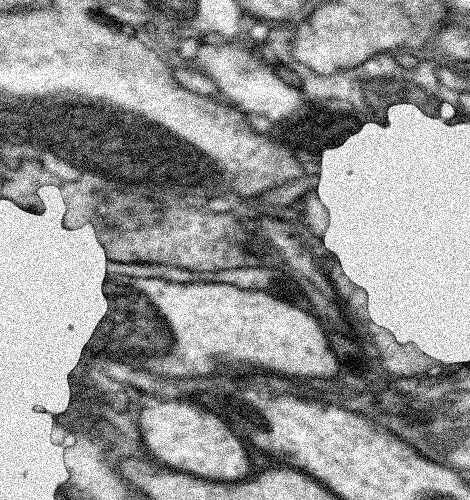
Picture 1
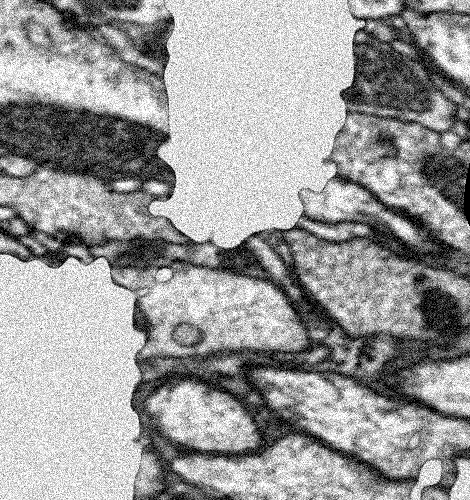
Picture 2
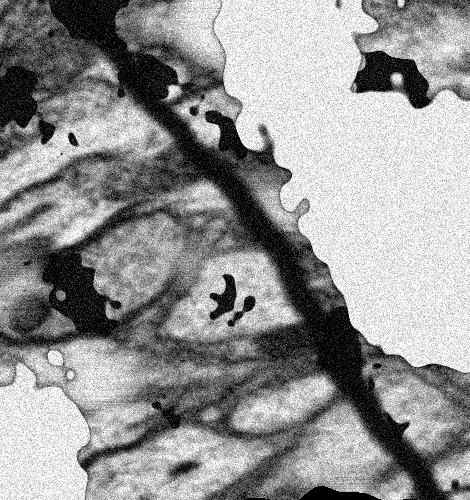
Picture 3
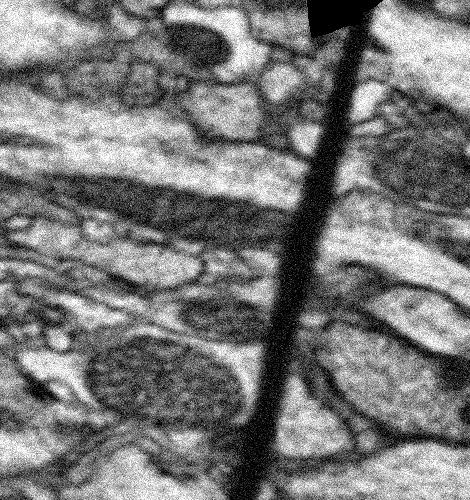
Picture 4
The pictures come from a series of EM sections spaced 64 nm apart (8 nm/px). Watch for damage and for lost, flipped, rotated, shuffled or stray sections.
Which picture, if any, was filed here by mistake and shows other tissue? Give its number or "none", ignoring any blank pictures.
none

